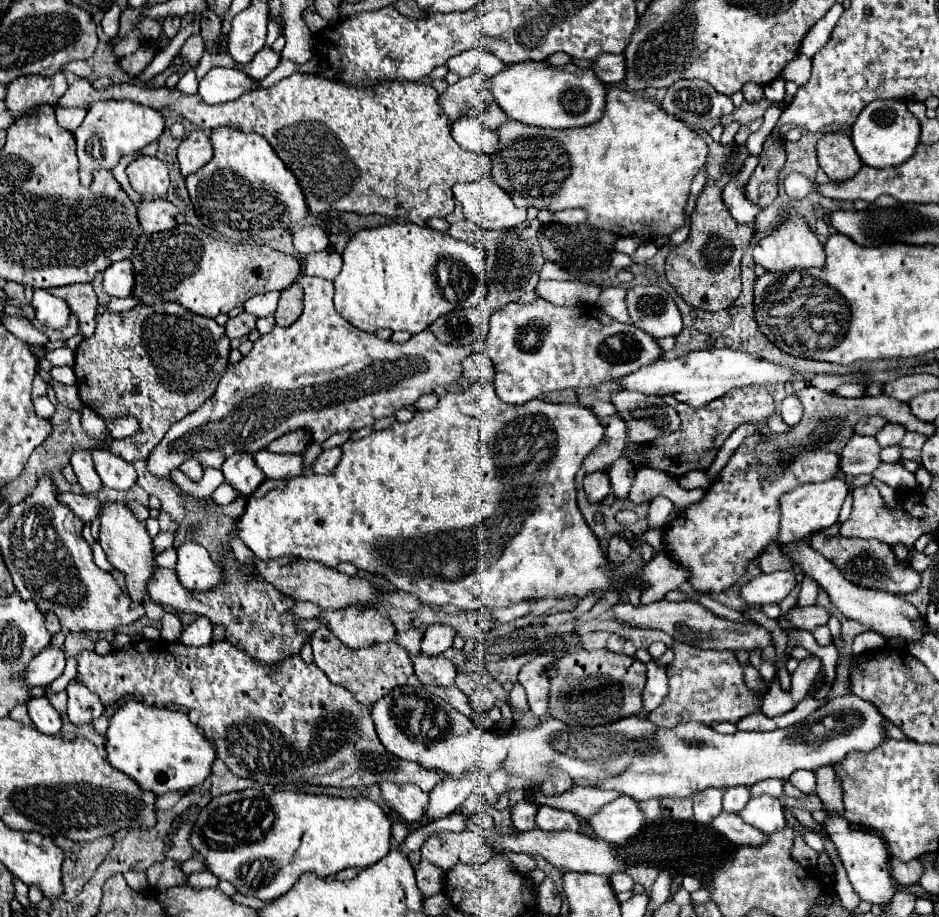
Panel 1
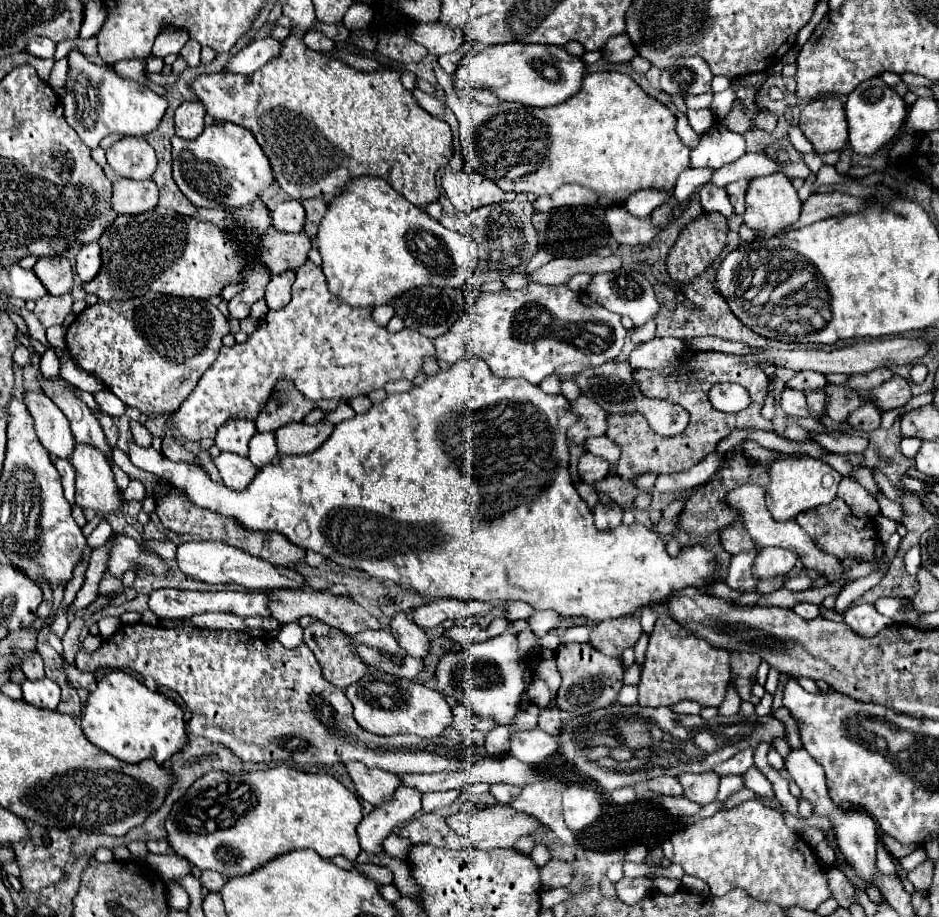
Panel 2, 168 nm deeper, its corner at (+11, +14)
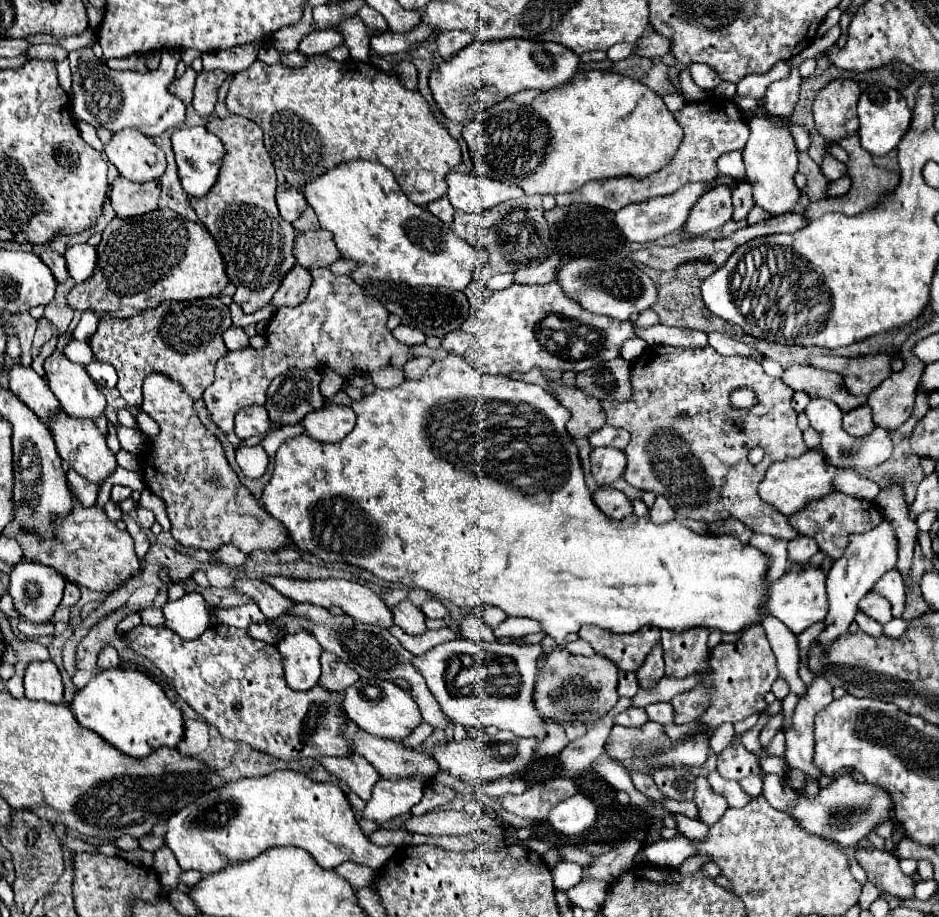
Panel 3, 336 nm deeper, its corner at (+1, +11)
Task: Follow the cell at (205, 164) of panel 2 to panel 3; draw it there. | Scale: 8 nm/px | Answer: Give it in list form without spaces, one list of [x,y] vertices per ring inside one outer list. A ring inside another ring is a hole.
[[[183,127],[183,129],[175,129],[175,133],[171,135],[171,145],[173,145],[183,189],[193,197],[203,197],[205,193],[209,193],[209,189],[217,181],[219,167],[225,155],[221,141],[213,133],[209,133],[205,127],[189,127],[189,129]]]

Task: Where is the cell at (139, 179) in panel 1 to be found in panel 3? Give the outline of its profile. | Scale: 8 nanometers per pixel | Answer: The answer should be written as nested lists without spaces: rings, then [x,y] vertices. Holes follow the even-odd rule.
[[[133,129],[113,133],[105,145],[105,155],[117,167],[119,175],[137,183],[159,179],[165,171],[165,153],[153,139]]]

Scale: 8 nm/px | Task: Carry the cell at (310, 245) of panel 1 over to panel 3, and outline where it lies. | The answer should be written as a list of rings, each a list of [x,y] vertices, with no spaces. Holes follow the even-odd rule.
[[[289,187],[289,189],[277,191],[277,207],[279,207],[281,217],[293,223],[303,213],[303,209],[307,209],[307,201],[299,189]]]

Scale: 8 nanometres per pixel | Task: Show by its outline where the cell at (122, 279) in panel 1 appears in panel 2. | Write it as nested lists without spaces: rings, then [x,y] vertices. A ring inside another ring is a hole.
[[[97,242],[87,244],[77,254],[77,274],[83,282],[91,282],[101,270],[101,248]]]

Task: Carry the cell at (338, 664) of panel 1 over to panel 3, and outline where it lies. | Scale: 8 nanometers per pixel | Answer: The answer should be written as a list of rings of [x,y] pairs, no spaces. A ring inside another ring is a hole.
[[[333,653],[321,655],[321,667],[323,671],[317,685],[331,693],[341,693],[359,679],[359,675],[353,669],[349,669],[345,663],[341,663]]]

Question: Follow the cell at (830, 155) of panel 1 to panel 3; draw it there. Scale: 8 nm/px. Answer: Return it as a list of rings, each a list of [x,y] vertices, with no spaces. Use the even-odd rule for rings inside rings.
[[[849,77],[833,79],[817,91],[813,101],[813,119],[825,141],[837,143],[843,137],[857,133],[859,93],[859,81]]]

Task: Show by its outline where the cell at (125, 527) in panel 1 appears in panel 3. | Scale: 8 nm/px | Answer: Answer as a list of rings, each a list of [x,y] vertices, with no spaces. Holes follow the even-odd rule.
[[[51,411],[49,429],[53,433],[59,457],[63,461],[67,461],[71,469],[75,469],[79,475],[83,475],[91,483],[101,485],[105,481],[105,477],[115,471],[115,467],[117,467],[115,455],[109,451],[105,437],[101,435],[101,431],[97,429],[97,425],[93,421],[83,421],[81,417],[71,417],[71,415],[65,415],[63,411]]]

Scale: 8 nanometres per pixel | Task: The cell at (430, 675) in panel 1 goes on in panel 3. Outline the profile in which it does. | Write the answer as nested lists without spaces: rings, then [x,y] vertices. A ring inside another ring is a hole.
[[[409,599],[405,601],[399,601],[393,609],[393,617],[395,617],[395,623],[403,629],[407,629],[407,633],[411,635],[421,635],[427,627],[425,627],[425,615],[419,607],[415,607]]]

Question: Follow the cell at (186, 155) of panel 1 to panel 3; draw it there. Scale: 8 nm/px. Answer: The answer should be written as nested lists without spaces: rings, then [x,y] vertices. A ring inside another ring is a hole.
[[[213,69],[213,71],[201,71],[195,81],[195,97],[193,97],[193,107],[199,115],[209,117],[213,113],[213,107],[217,103],[217,87],[229,77],[231,73]]]

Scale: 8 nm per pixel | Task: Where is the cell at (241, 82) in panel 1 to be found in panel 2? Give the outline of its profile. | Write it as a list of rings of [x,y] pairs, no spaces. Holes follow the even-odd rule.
[[[265,38],[265,40],[255,40],[249,46],[245,46],[239,54],[235,54],[233,58],[227,60],[225,64],[225,72],[233,72],[233,74],[253,74],[259,68],[263,68],[281,48],[281,42]]]

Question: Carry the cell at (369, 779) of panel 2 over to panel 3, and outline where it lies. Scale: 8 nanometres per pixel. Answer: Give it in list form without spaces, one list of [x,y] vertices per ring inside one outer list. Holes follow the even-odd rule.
[[[349,753],[343,757],[323,757],[321,765],[331,775],[345,781],[363,801],[371,799],[371,787],[377,783],[379,773],[373,769],[373,765],[369,765],[369,761],[363,761],[363,757]]]

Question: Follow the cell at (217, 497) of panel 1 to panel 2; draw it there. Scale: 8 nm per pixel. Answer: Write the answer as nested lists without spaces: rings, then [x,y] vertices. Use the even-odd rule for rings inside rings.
[[[229,452],[219,454],[215,458],[215,466],[219,468],[225,486],[231,490],[243,490],[257,474],[257,468],[249,462],[249,458],[243,458],[239,454],[229,454]]]

